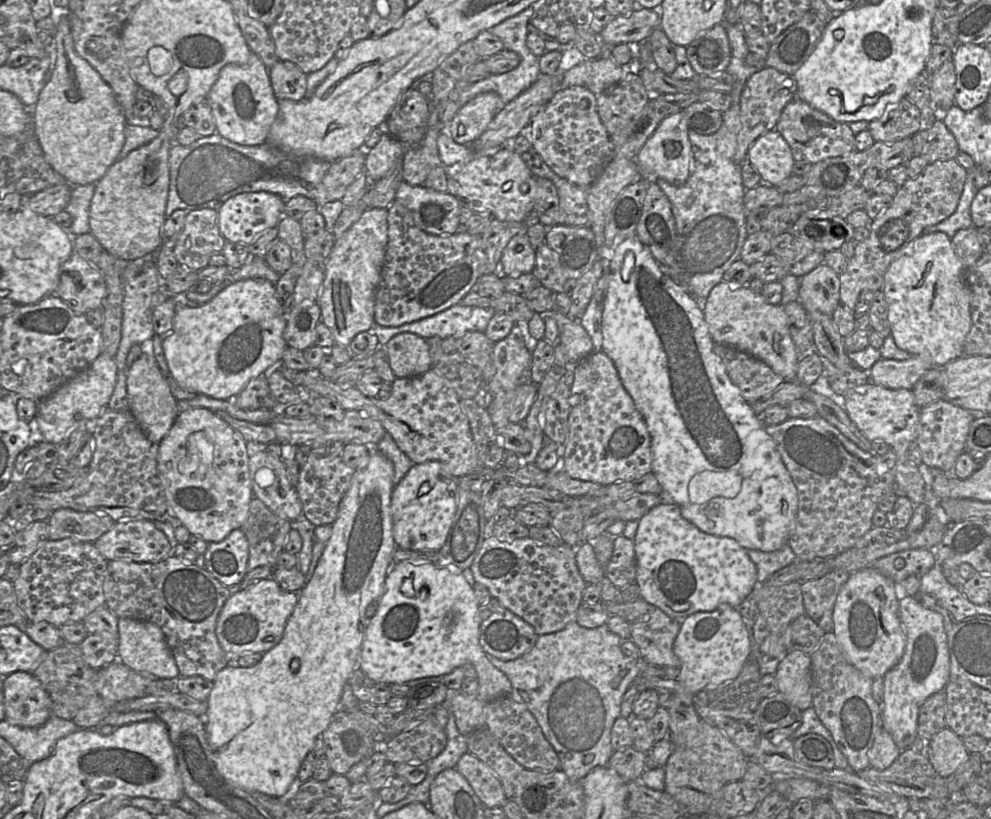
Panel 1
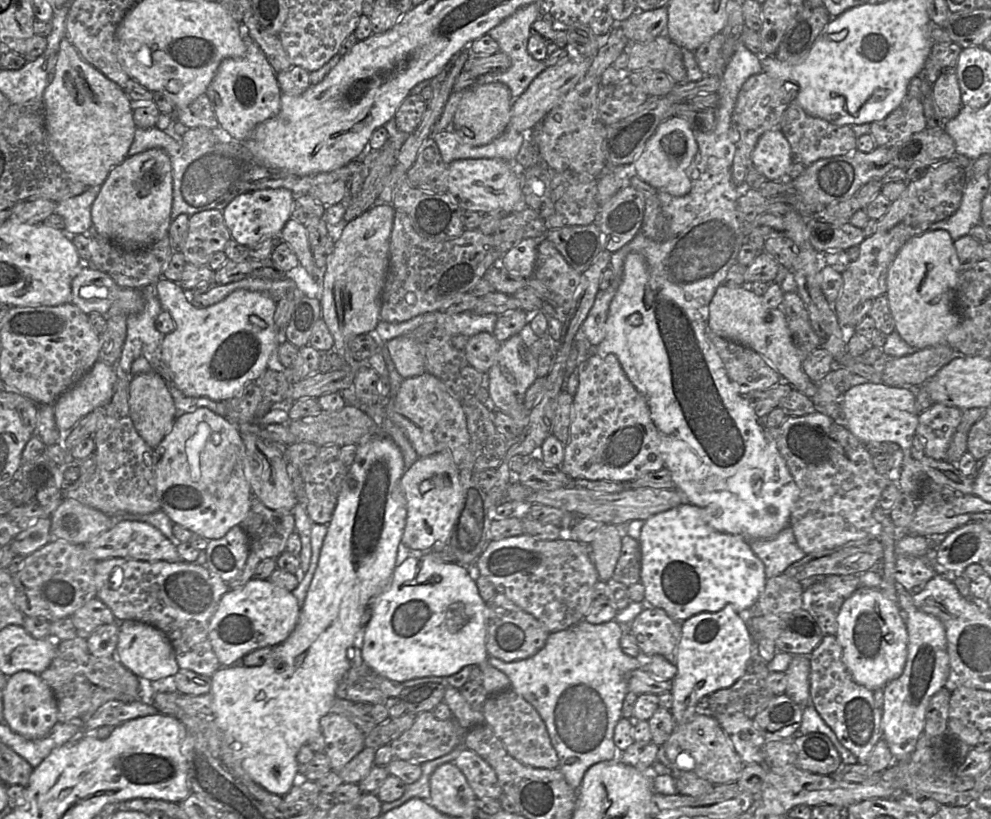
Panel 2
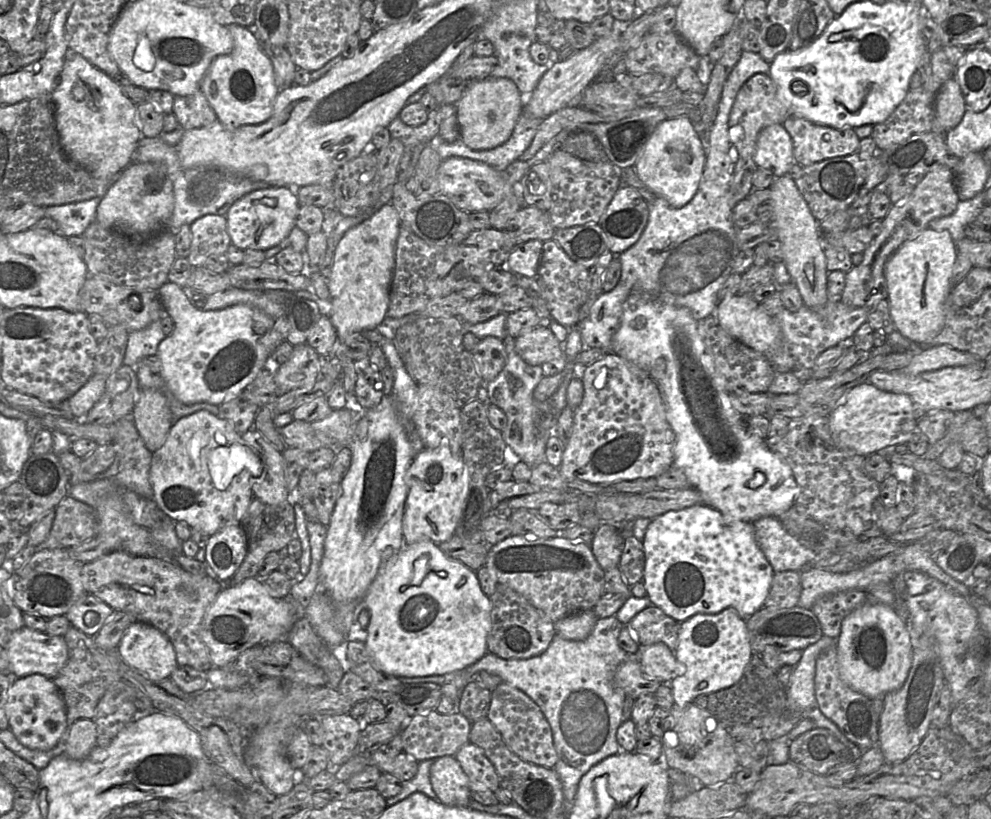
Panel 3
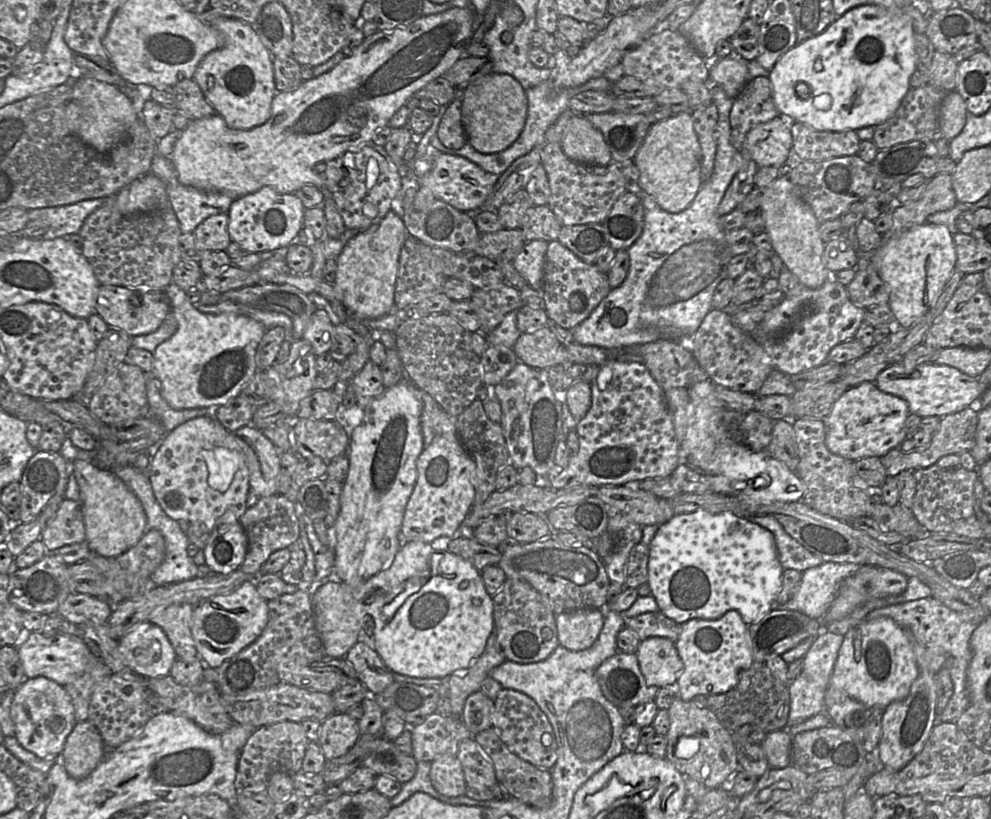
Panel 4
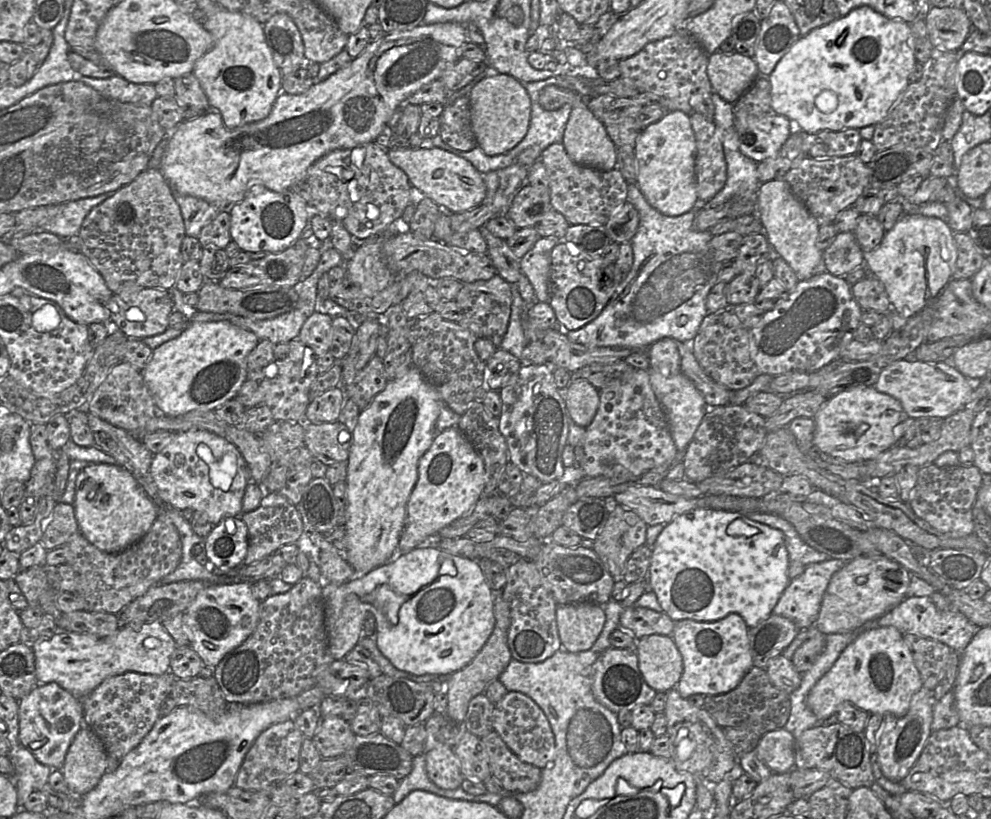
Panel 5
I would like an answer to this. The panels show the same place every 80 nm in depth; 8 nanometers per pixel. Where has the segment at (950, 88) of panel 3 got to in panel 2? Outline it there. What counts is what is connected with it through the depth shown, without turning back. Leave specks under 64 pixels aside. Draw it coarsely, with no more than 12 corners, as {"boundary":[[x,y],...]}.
{"boundary":[[955,70],[932,85],[937,116],[947,122],[963,108]]}

